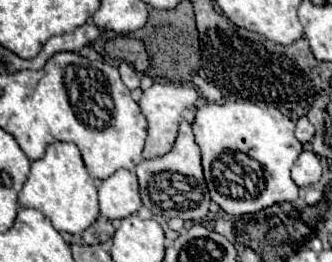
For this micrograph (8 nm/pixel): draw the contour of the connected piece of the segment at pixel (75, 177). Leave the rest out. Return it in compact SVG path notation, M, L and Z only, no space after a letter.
M51 143L41 159L31 161L29 177L19 193L19 205L39 209L61 233L83 233L97 219L97 185L87 175L79 149L73 143Z

